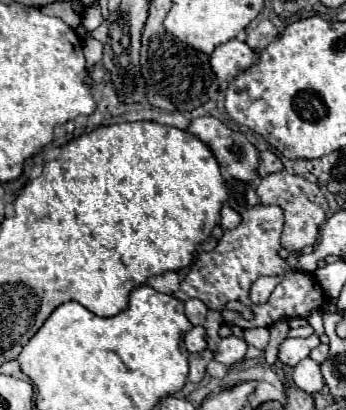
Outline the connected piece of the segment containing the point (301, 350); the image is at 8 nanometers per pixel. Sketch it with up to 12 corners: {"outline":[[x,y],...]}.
{"outline":[[319,337],[291,339],[279,347],[279,361],[295,367],[317,345]]}

